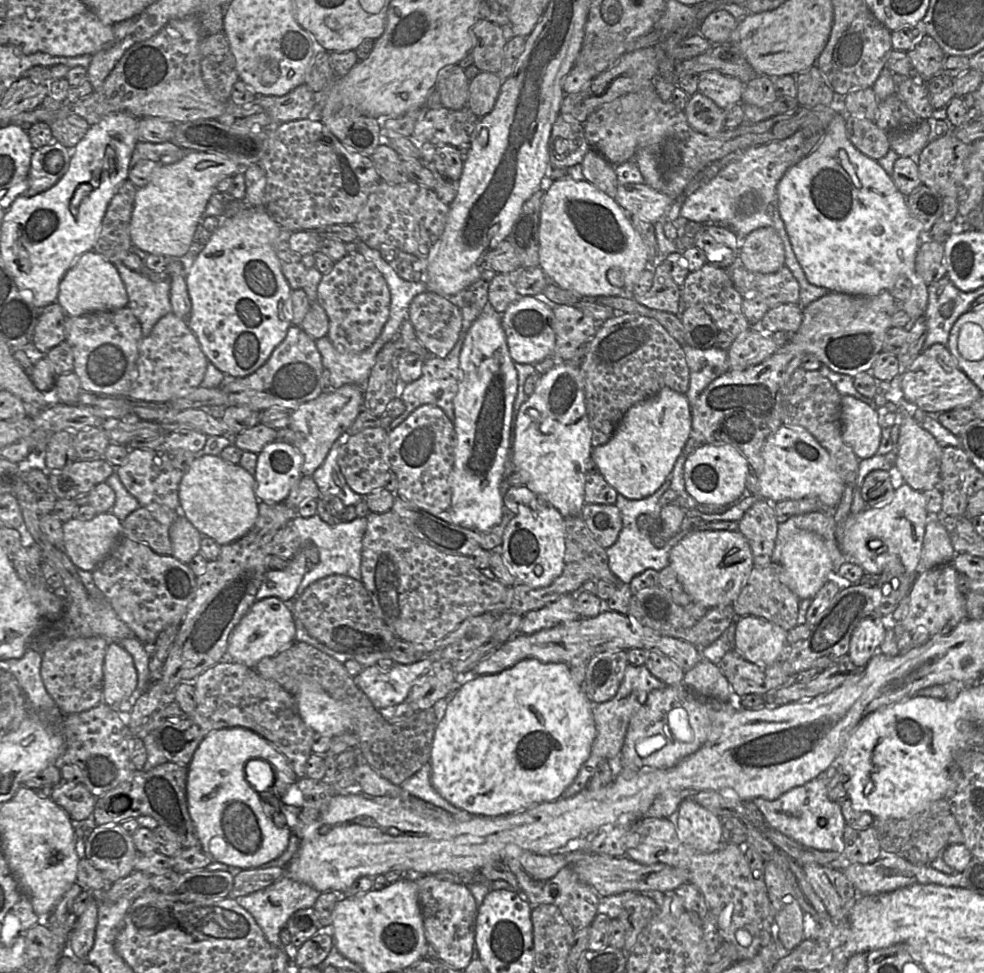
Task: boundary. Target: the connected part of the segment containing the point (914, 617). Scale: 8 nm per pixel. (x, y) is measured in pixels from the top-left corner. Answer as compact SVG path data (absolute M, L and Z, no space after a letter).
M952 564L940 565L933 569L930 569L930 570L921 570L920 569L919 573L917 574L917 576L915 578L911 591L909 593L908 611L907 611L905 617L901 620L901 622L894 623L894 624L901 624L903 626L903 628L905 628L911 634L913 634L913 632L915 632L920 627L926 628L931 636L936 635L936 634L949 634L951 629L956 627L962 620L967 618L965 594L963 594L958 588L957 576L958 576L958 572L956 571L956 569L954 568L954 566Z

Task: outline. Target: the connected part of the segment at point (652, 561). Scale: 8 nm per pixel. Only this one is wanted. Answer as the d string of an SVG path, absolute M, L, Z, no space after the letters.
M672 472L667 477L663 485L654 494L641 500L630 500L620 494L617 495L615 506L619 509L621 514L622 529L616 542L606 549L606 554L611 572L625 584L629 584L635 576L647 569L654 569L660 572L663 568L668 566L670 552L673 547L690 531L692 531L680 530L675 536L668 539L663 548L656 548L651 542L651 536L638 528L637 519L642 514L650 515L659 521L661 510L659 499L664 492L670 488L671 482Z

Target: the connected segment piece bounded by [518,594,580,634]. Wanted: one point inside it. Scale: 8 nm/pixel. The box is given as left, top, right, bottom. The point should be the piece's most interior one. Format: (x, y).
(561, 611)

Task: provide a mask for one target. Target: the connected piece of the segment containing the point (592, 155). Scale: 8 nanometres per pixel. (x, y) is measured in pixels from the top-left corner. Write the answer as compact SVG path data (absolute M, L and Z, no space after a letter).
M590 148L581 163L581 173L585 180L615 199L619 183L614 167L596 150Z

